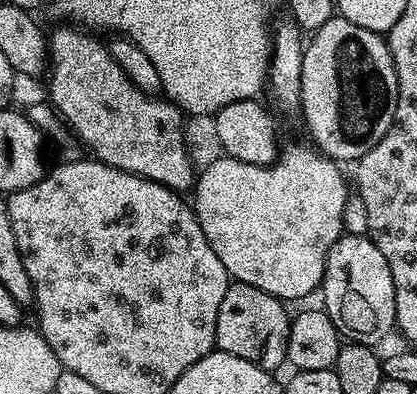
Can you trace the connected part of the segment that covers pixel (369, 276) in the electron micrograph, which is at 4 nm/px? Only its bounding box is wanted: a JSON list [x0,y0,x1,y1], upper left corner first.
[320,235,396,346]

